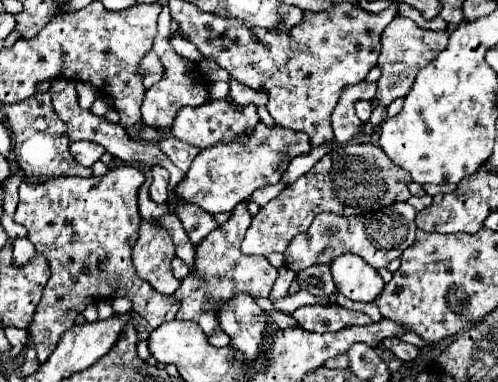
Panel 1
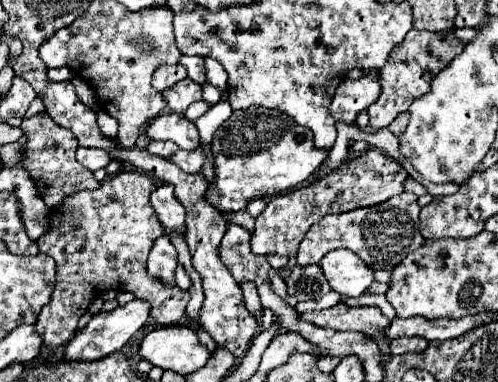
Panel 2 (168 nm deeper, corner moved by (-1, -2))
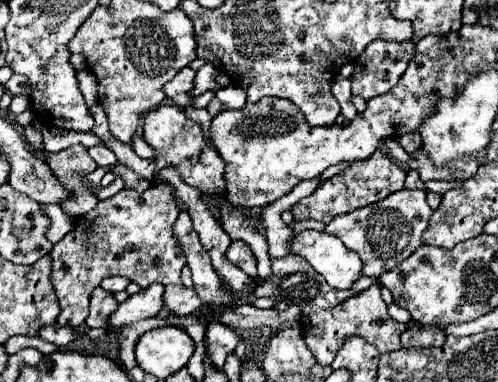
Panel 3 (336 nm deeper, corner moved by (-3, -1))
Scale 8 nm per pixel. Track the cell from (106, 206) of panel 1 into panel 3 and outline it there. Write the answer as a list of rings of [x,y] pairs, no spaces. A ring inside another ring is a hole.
[[[155,183],[147,191],[137,193],[123,189],[107,201],[75,219],[75,231],[55,243],[51,255],[51,283],[61,305],[57,325],[79,327],[89,315],[89,299],[95,287],[105,277],[123,275],[143,289],[153,281],[165,285],[163,301],[173,315],[191,315],[203,307],[201,299],[193,289],[181,285],[181,269],[185,267],[185,253],[177,241],[173,241],[173,225],[179,217],[179,203],[173,197],[169,183]]]

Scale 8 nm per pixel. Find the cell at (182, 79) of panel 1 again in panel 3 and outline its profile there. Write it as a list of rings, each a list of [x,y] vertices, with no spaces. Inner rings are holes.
[[[205,63],[205,65],[197,71],[193,93],[195,93],[195,95],[201,95],[201,93],[205,93],[205,91],[217,91],[217,89],[219,89],[219,85],[217,85],[217,81],[215,81],[217,73],[219,73],[219,71],[217,71],[211,63]]]

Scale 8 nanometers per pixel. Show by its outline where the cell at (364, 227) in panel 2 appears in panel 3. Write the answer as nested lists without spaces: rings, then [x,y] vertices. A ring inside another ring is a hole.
[[[401,189],[387,199],[379,201],[377,205],[361,207],[353,213],[345,213],[341,217],[335,217],[325,231],[329,235],[339,237],[347,249],[355,251],[363,261],[363,275],[367,277],[379,277],[391,269],[395,269],[401,261],[405,261],[409,255],[413,255],[421,245],[421,233],[427,229],[431,207],[427,205],[427,191],[421,189]]]

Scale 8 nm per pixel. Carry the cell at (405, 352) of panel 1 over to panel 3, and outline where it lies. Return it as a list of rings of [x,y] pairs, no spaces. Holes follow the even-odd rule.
[[[433,325],[407,329],[401,335],[403,347],[439,347],[445,343],[445,333]]]

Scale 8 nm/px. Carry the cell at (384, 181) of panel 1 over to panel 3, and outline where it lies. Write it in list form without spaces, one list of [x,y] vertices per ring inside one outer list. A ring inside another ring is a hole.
[[[375,151],[373,157],[369,157],[367,161],[357,161],[349,169],[345,169],[339,175],[321,183],[313,195],[301,199],[291,211],[295,215],[295,221],[315,219],[321,223],[329,223],[337,215],[351,213],[359,207],[367,207],[367,205],[373,205],[373,203],[389,197],[391,193],[403,189],[403,181],[405,181],[405,171],[401,167],[397,167],[385,153]]]

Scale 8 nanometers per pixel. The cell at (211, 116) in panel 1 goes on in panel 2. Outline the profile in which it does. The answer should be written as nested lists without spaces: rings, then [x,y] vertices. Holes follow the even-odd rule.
[[[161,114],[151,120],[147,134],[151,140],[171,140],[183,150],[193,150],[199,146],[199,130],[195,122],[187,120],[183,114]]]

